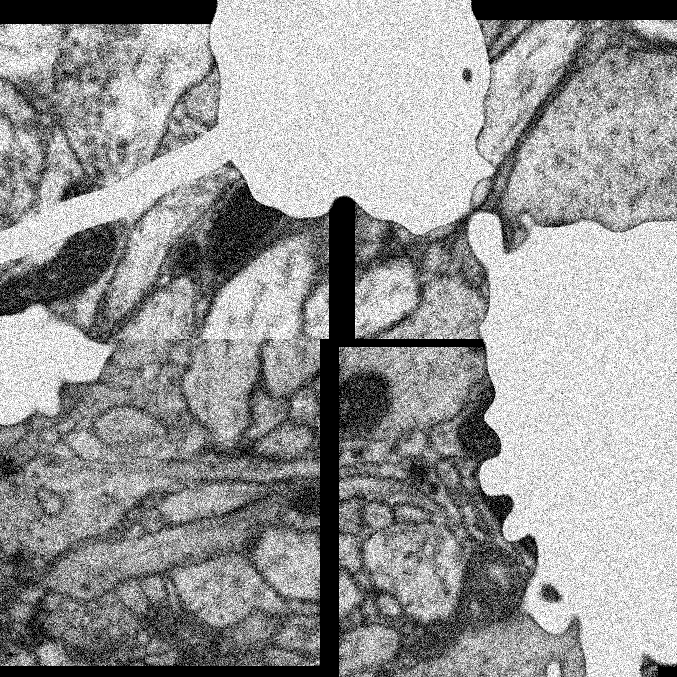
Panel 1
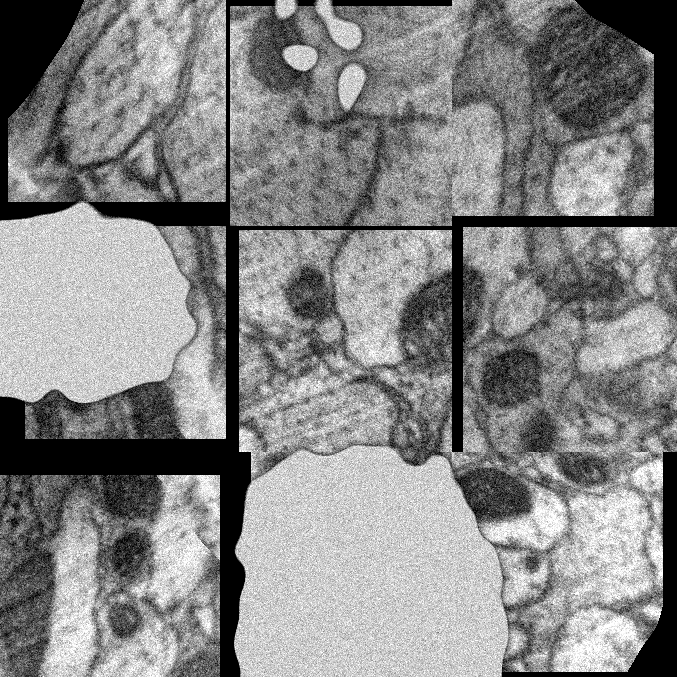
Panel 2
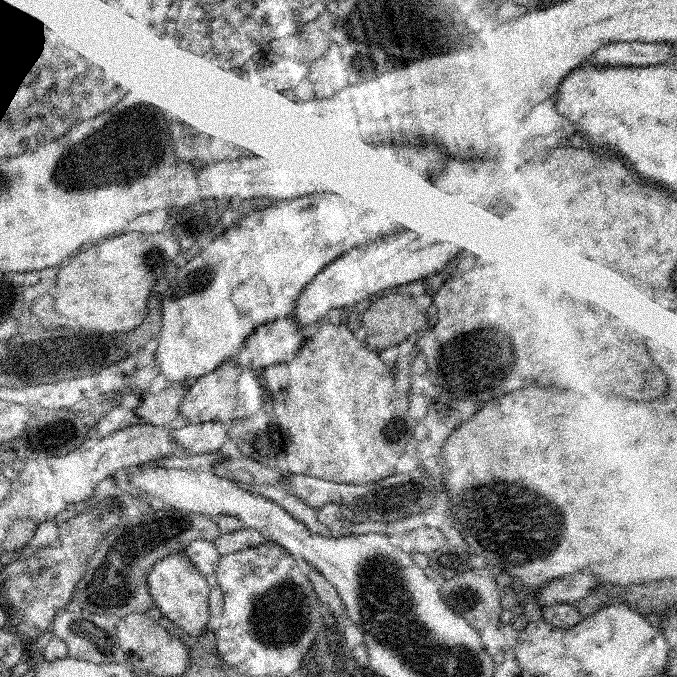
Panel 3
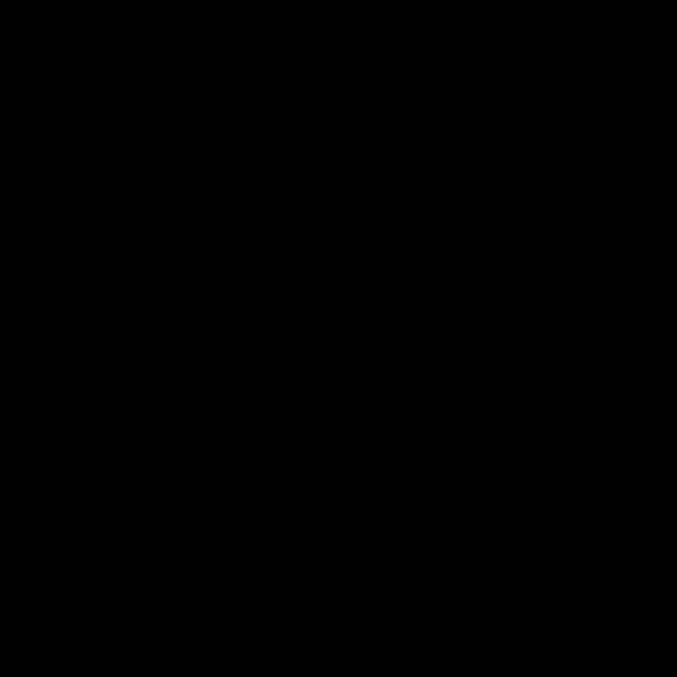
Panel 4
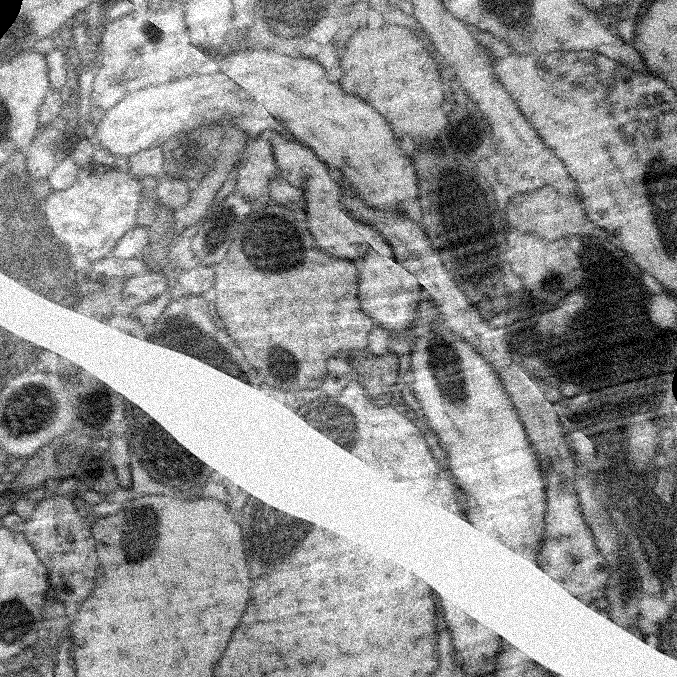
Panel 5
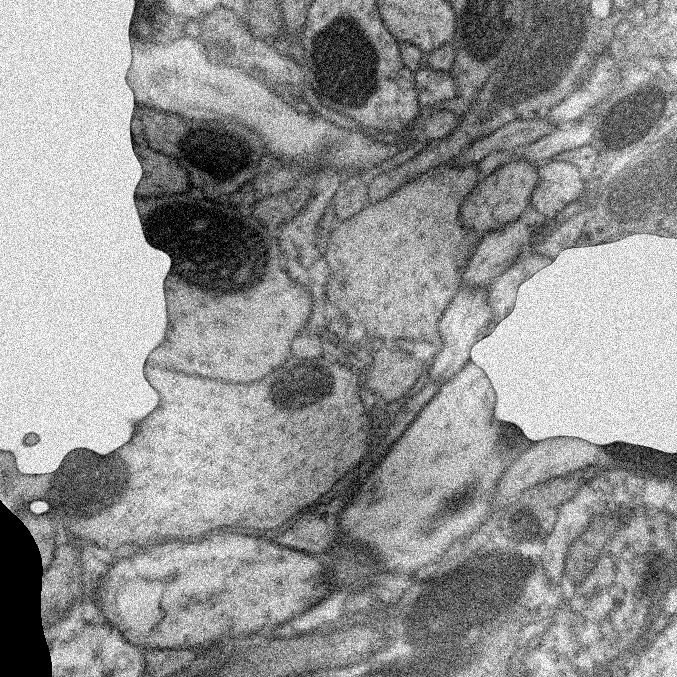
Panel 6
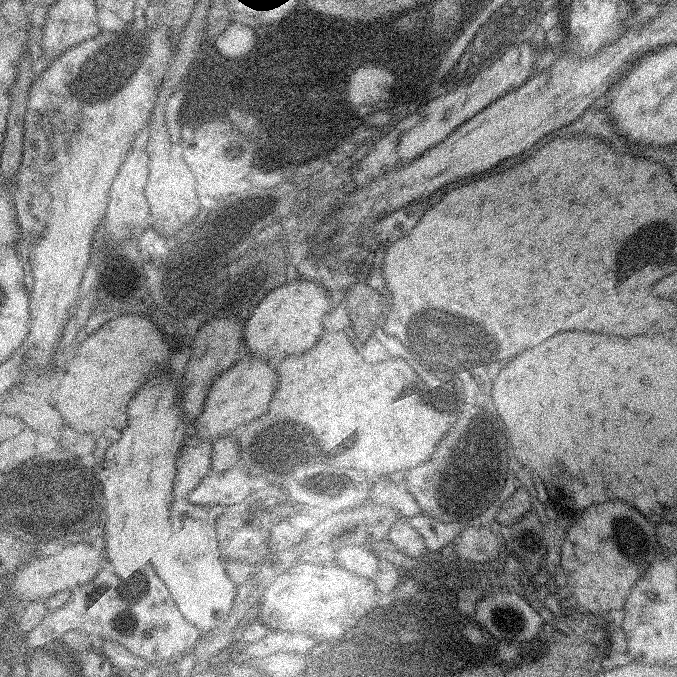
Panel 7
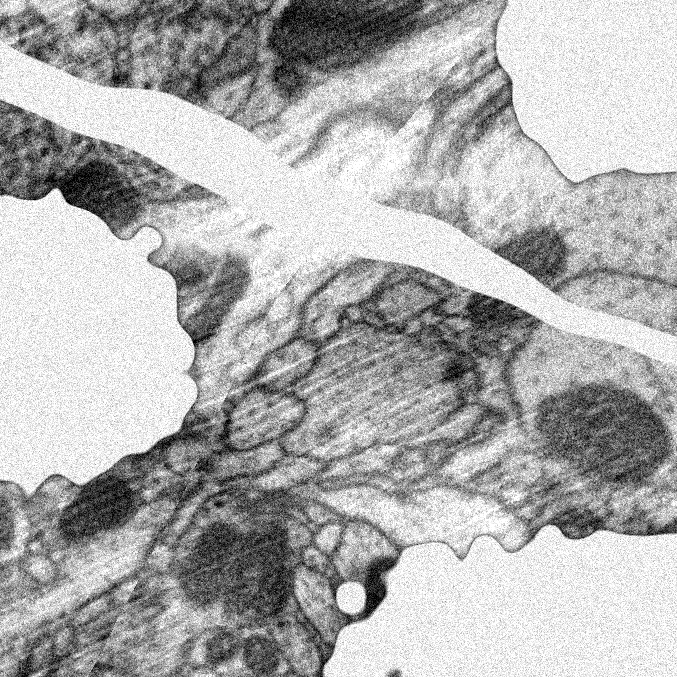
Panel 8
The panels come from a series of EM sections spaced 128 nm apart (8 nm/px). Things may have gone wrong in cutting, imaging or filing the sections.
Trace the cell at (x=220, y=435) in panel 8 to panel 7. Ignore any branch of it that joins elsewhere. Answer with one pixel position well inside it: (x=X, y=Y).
(x=196, y=465)

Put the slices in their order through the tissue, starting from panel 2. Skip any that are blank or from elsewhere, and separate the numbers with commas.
2, 6, 8, 3, 1, 5, 7

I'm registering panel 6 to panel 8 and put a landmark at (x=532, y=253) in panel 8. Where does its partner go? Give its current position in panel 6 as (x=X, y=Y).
(x=295, y=395)

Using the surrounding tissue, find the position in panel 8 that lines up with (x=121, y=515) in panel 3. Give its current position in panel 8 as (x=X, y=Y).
(x=228, y=530)

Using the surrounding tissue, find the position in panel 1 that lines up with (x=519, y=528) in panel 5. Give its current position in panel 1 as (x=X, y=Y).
(x=559, y=28)

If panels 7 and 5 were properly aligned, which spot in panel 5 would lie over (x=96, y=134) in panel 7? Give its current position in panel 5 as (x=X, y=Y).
(x=615, y=152)

